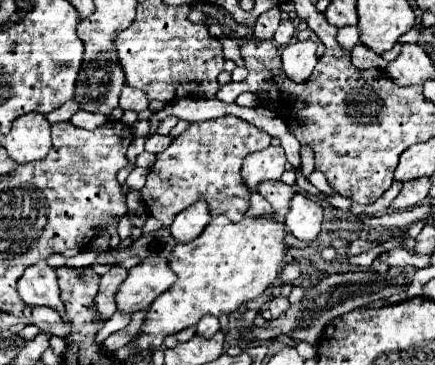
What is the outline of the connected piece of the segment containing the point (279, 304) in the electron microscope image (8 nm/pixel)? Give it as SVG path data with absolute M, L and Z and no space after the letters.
M276 296L276 298L272 298L272 302L270 302L272 318L276 318L276 316L278 316L278 314L282 314L284 310L288 310L288 306L290 306L290 302L288 302L288 298L286 298L286 296Z

